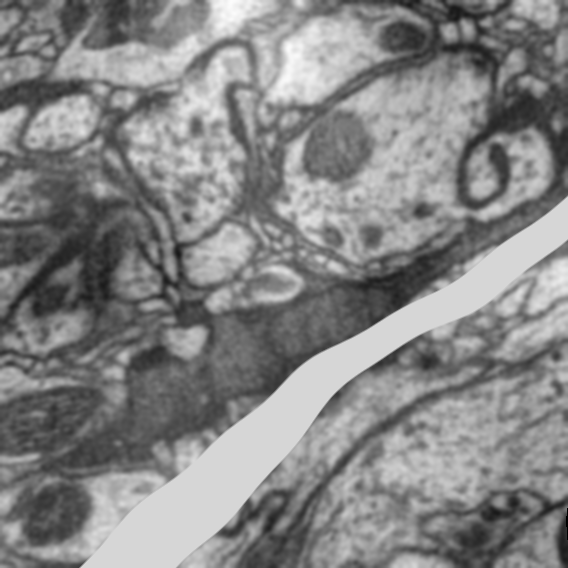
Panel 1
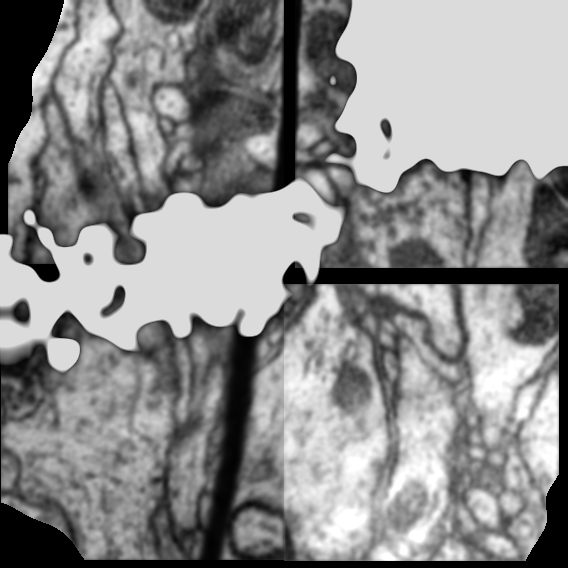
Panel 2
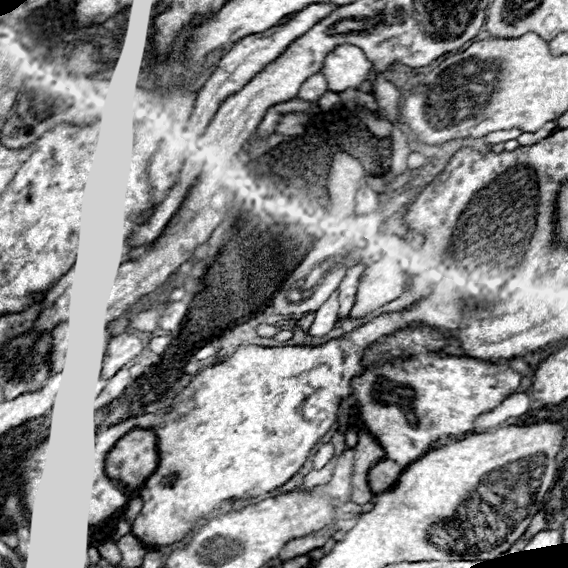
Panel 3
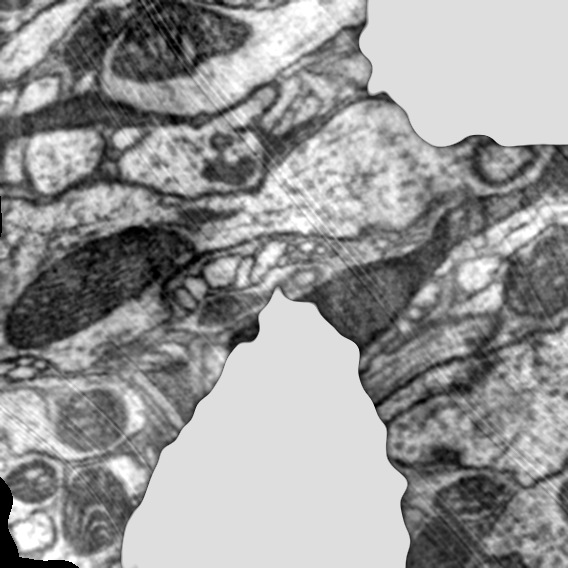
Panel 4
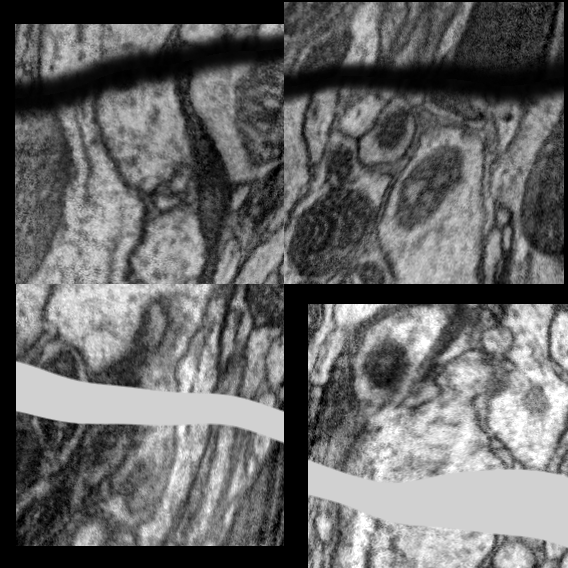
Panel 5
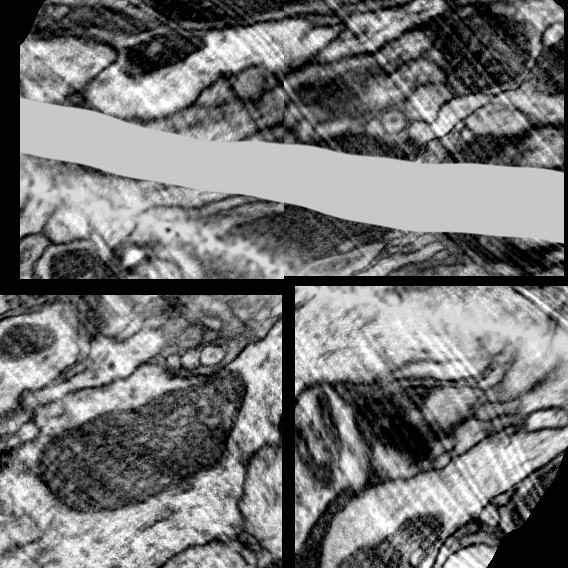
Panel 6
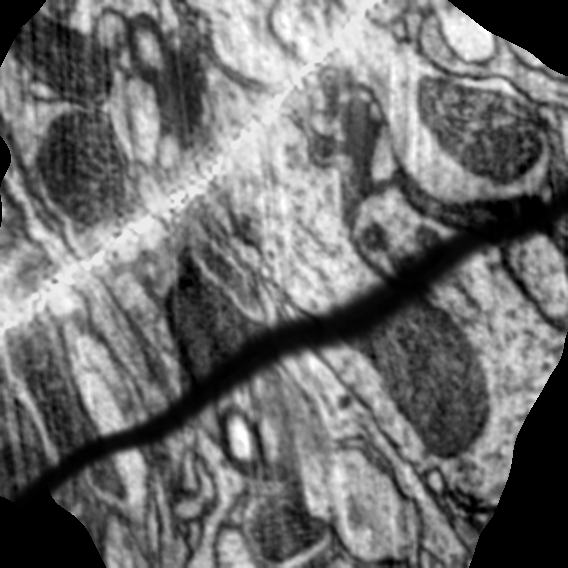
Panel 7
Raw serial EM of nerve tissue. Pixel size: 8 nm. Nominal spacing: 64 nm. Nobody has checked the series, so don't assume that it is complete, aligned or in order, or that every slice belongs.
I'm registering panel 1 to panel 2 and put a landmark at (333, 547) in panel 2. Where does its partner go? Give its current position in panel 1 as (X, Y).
(472, 91)

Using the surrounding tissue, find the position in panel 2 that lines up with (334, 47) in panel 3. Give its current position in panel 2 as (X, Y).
(145, 95)

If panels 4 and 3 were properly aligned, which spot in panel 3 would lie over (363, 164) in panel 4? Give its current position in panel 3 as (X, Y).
(261, 426)

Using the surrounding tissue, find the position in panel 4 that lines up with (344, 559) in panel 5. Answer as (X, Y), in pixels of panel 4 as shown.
(341, 217)

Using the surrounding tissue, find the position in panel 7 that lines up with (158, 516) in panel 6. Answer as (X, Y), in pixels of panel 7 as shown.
(491, 328)

